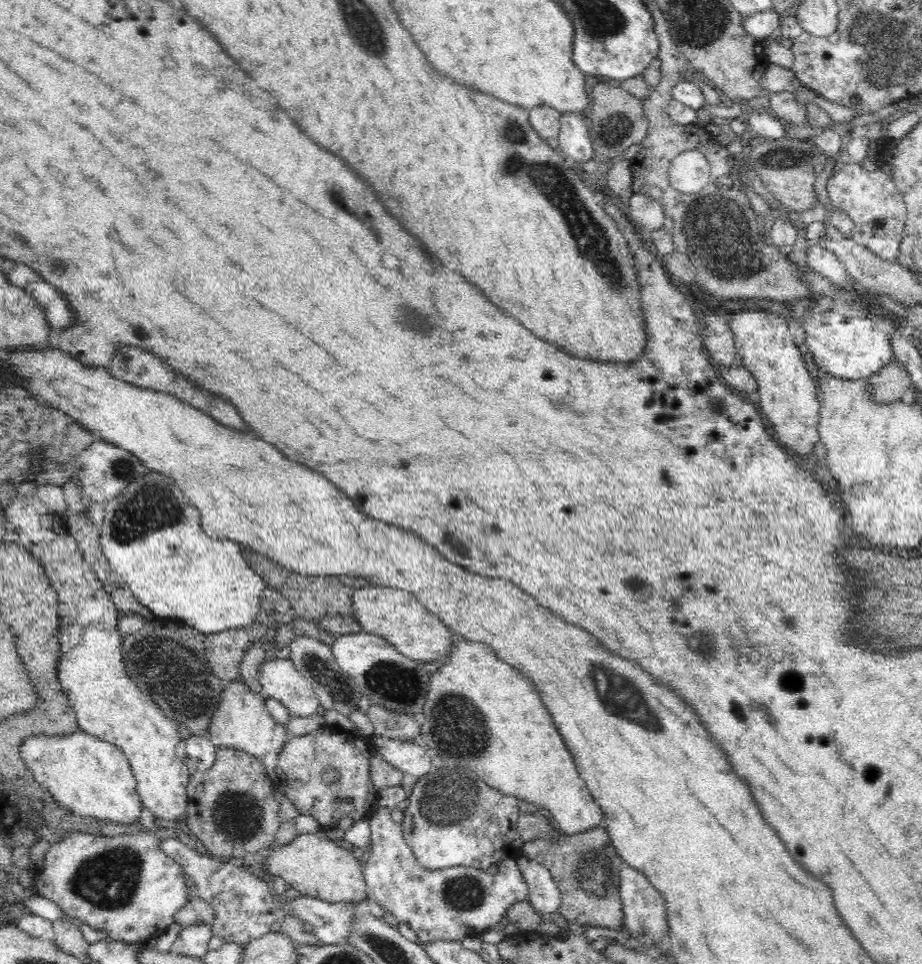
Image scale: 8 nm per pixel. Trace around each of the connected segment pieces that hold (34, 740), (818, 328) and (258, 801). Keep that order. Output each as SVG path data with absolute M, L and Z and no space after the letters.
M82 730L67 735L39 734L26 737L21 742L20 752L42 788L75 815L118 824L138 821L142 803L131 764L111 742Z
M830 309L827 311L810 314L806 324L803 324L806 332L804 350L812 352L816 366L824 368L826 374L846 380L866 379L896 359L891 337L874 327L874 318L871 315L866 318L848 318Z
M217 747L214 764L205 771L192 772L187 794L187 817L183 827L204 844L214 859L240 861L244 855L258 854L258 850L274 844L280 826L280 803L274 797L275 786L268 777L266 766L258 757L238 748Z

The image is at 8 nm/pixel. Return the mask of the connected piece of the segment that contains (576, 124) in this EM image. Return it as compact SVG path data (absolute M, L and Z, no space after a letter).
M582 112L562 113L560 124L558 149L565 151L576 167L593 160L595 152L587 116Z

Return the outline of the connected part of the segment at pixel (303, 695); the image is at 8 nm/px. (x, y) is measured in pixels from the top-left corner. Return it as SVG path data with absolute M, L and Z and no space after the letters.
M290 658L265 661L260 665L258 676L262 694L279 700L291 716L305 717L321 711L312 685Z

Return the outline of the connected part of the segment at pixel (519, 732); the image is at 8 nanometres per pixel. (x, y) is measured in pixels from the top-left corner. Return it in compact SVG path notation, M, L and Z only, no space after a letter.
M457 637L444 665L431 672L426 702L419 718L421 743L432 755L474 771L492 789L546 808L552 814L555 828L566 836L603 826L602 809L578 776L574 760L566 750L562 736L556 732L534 684L496 656L486 644Z

